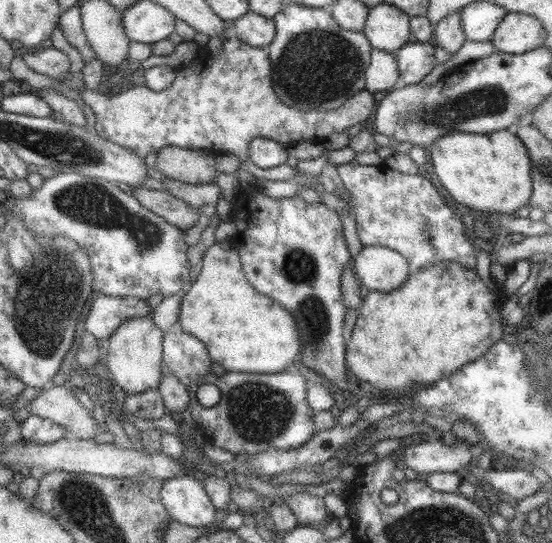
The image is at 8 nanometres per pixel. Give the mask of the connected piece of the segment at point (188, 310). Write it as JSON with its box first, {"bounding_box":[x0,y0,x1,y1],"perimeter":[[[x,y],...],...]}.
{"bounding_box":[178,238,299,373],"perimeter":[[[228,238],[215,240],[214,244],[204,252],[200,273],[180,300],[178,325],[182,332],[199,339],[206,348],[211,361],[221,365],[226,372],[278,373],[286,371],[288,367],[292,369],[292,363],[299,356],[298,332],[296,332],[292,316],[280,304],[258,294],[248,284],[242,272],[238,253],[231,247]]]}

